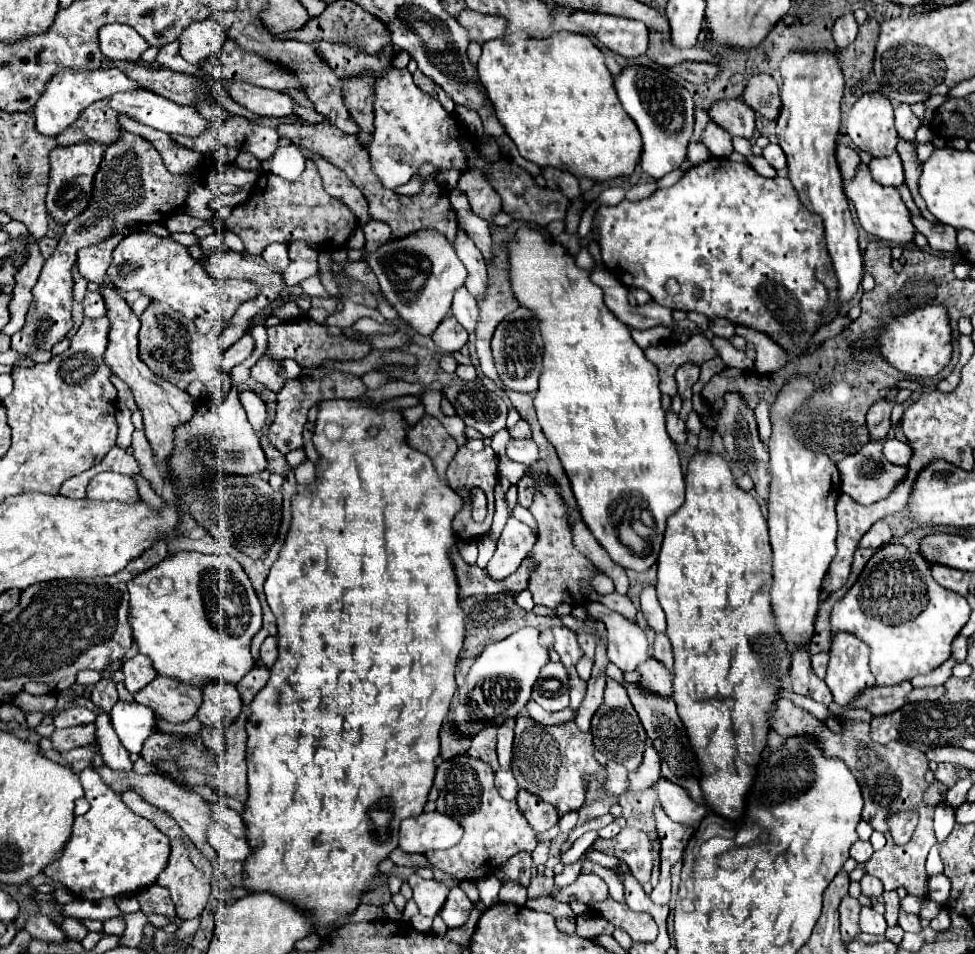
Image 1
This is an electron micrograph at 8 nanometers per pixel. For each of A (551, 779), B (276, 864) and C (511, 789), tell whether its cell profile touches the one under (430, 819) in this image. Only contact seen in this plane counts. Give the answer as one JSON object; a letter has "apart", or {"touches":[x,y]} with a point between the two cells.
{"A":"apart","B":{"touches":[400,824]},"C":"apart"}

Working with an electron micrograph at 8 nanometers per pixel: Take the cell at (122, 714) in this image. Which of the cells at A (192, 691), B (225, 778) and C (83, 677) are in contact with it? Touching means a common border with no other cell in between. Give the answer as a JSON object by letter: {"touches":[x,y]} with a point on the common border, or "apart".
{"A":{"touches":[146,707]},"B":{"touches":[145,740]},"C":"apart"}

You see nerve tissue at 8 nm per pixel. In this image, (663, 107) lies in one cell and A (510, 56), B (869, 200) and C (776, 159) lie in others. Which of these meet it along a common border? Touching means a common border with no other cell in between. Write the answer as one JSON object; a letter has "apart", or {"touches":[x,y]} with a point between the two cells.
{"A":{"touches":[629,116]},"B":"apart","C":"apart"}

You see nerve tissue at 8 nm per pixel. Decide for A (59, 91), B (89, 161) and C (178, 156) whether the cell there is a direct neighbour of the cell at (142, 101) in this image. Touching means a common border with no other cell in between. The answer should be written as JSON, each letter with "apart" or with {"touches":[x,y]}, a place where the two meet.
{"A":{"touches":[124,91]},"B":"apart","C":{"touches":[145,124]}}

